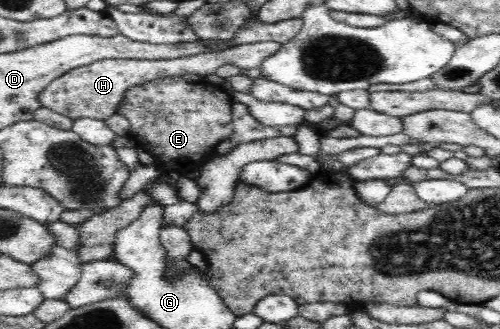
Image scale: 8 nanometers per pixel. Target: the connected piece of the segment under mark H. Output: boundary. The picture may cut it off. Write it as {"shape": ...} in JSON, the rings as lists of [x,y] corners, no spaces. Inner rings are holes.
{"shape":[[[261,41],[259,43],[245,43],[235,45],[211,53],[197,53],[189,57],[177,59],[101,59],[89,65],[70,69],[62,77],[55,79],[39,95],[42,107],[69,117],[71,120],[81,117],[105,120],[117,114],[119,105],[125,99],[125,93],[131,87],[138,87],[161,79],[161,77],[181,77],[184,73],[198,74],[202,80],[211,81],[219,66],[235,64],[241,69],[257,69],[260,63],[281,49],[282,44],[276,41]]]}

